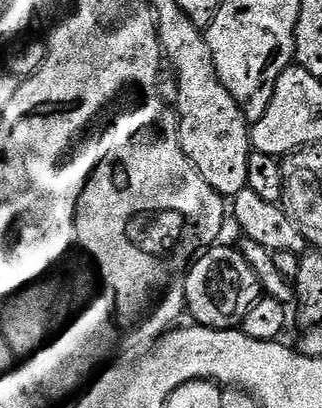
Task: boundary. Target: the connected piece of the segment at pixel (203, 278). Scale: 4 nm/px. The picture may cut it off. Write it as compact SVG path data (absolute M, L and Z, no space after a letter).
M212 246L187 270L183 283L187 312L201 328L239 328L255 304L264 295L253 266L238 247Z

